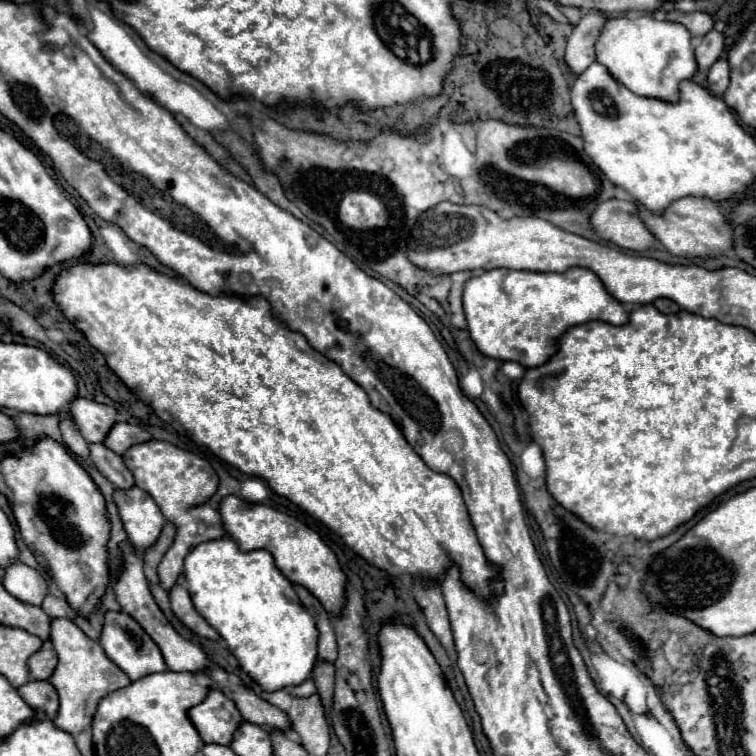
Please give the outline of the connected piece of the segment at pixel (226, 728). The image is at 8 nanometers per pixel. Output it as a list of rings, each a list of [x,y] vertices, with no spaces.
[[[210,689],[206,699],[188,709],[188,717],[204,743],[228,745],[234,731],[242,723],[234,701],[230,701],[222,691]]]

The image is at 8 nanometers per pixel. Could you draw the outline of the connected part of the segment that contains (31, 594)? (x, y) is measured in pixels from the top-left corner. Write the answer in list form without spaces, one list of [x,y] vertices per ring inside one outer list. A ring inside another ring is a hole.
[[[14,561],[4,569],[2,583],[10,595],[32,605],[42,605],[42,599],[48,593],[46,579],[36,569],[20,561]]]

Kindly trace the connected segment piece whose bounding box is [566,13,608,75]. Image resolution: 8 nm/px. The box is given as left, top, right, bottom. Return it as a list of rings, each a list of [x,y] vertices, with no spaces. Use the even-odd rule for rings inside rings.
[[[588,13],[574,27],[574,33],[570,35],[566,45],[566,63],[572,69],[572,73],[580,75],[590,63],[596,61],[594,45],[604,29],[606,19],[608,17],[602,13]]]

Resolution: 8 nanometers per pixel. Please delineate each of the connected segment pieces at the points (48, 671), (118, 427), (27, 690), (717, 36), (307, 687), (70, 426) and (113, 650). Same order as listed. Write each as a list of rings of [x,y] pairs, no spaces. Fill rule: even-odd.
[[[44,641],[42,649],[36,651],[30,659],[28,659],[28,669],[30,669],[30,677],[32,679],[48,679],[54,671],[58,663],[58,657],[56,657],[56,651],[52,647],[50,641]]]
[[[114,423],[114,429],[110,429],[110,433],[106,435],[106,441],[104,445],[108,449],[112,449],[114,453],[122,455],[128,447],[136,445],[136,443],[144,443],[144,441],[150,441],[152,435],[138,427],[138,425],[132,425],[132,423]]]
[[[28,681],[26,685],[18,687],[18,693],[20,693],[20,697],[32,709],[46,711],[50,719],[56,717],[56,711],[58,711],[58,693],[50,685],[50,681]]]
[[[716,29],[708,31],[702,39],[702,43],[696,47],[696,61],[700,71],[708,71],[714,61],[720,59],[724,53],[724,33],[718,33]]]
[[[306,679],[304,683],[296,685],[294,691],[292,691],[294,697],[310,697],[310,695],[314,695],[314,693],[316,693],[316,687],[314,687],[314,681],[312,681],[312,679]]]
[[[62,419],[62,421],[60,421],[60,433],[62,433],[62,439],[64,439],[66,447],[68,447],[74,455],[78,455],[78,457],[82,457],[82,459],[88,459],[88,457],[90,457],[88,443],[86,443],[84,437],[80,435],[80,431],[78,431],[78,427],[76,427],[76,423],[74,423],[72,419]]]
[[[106,611],[104,613],[104,625],[100,633],[100,645],[106,651],[106,655],[130,677],[130,681],[136,681],[148,673],[160,673],[166,671],[164,657],[158,649],[158,645],[150,639],[150,635],[124,611]]]

